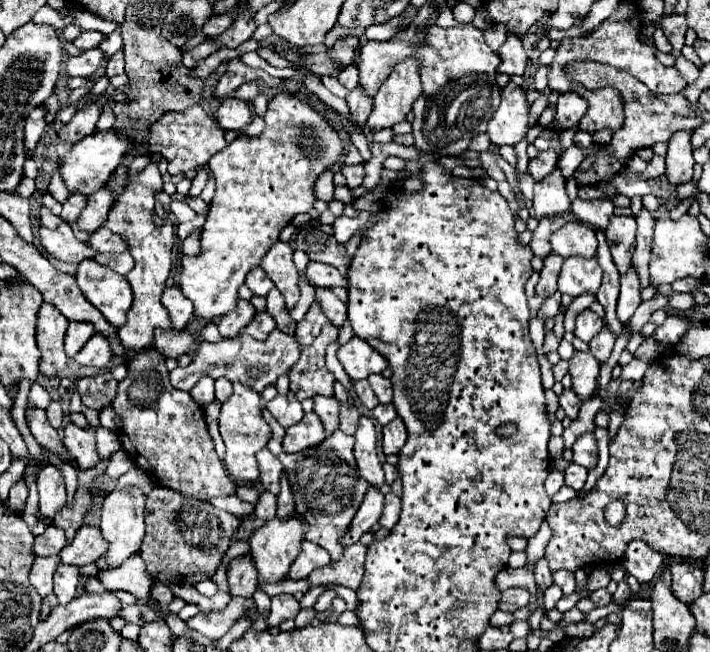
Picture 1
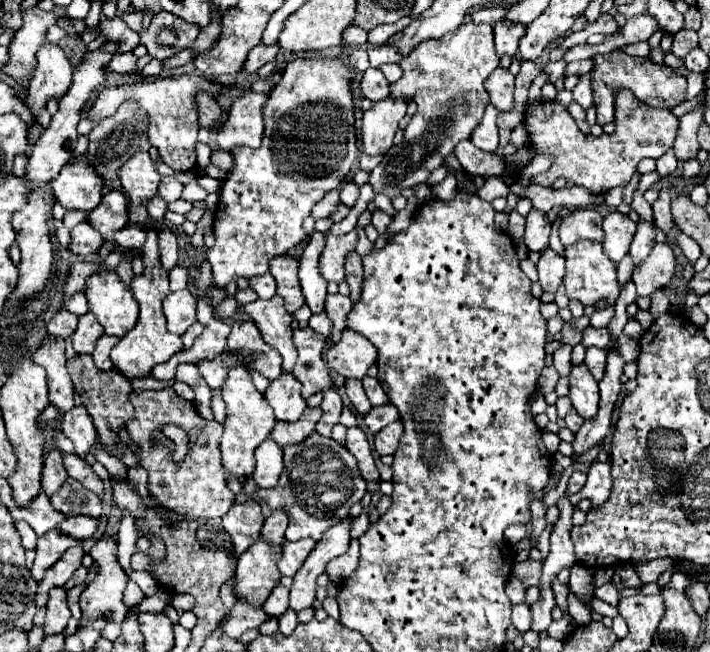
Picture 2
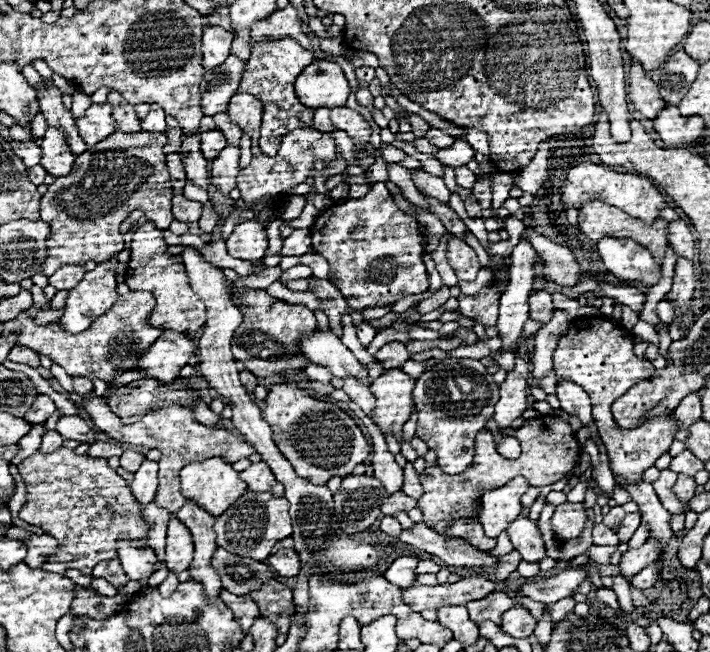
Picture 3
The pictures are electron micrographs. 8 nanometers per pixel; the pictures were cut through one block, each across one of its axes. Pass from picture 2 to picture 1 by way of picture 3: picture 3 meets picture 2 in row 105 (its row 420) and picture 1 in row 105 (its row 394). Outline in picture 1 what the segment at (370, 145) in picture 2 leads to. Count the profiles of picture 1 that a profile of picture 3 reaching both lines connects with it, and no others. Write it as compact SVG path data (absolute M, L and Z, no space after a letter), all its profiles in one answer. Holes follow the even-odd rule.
M410 56L394 66L392 74L386 82L382 82L378 94L374 96L374 110L366 122L370 132L392 128L402 122L420 94L422 86L418 78L418 60Z

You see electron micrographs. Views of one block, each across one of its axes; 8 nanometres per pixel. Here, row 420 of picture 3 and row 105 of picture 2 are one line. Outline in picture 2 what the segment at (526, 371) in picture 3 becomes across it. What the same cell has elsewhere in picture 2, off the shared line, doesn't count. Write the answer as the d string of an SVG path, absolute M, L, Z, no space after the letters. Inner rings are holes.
M496 68L488 78L486 78L486 92L490 96L490 102L498 108L498 112L508 112L514 104L514 76L504 70Z

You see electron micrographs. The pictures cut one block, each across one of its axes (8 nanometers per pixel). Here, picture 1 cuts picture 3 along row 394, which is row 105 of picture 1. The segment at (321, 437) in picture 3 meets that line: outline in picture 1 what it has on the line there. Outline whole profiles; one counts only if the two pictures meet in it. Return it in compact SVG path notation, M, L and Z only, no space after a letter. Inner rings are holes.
M278 92L268 102L264 122L266 126L262 134L274 134L274 152L264 140L240 134L232 144L214 154L214 158L210 160L210 168L216 178L216 196L210 204L208 218L202 228L202 254L182 256L182 272L178 278L180 290L188 300L192 300L196 308L196 318L204 322L212 322L214 318L222 318L224 314L234 310L238 288L244 284L246 274L260 264L268 248L278 242L282 228L288 226L296 214L312 210L312 204L316 200L314 182L322 172L336 164L344 152L344 144L330 122L292 92Z

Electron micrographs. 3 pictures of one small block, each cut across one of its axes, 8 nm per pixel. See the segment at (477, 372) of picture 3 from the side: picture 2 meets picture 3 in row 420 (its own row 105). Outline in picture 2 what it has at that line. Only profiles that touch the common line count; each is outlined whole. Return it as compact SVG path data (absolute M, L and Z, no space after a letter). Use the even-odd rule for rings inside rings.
M474 22L462 24L438 40L420 42L410 56L400 62L404 76L390 84L390 96L410 98L418 104L418 110L406 128L404 142L392 146L388 150L390 156L370 172L368 182L376 194L386 194L394 200L394 188L412 188L426 182L430 172L444 164L444 158L454 152L458 142L470 140L490 102L484 82L488 74L498 68L498 62L500 58L494 50L492 26Z

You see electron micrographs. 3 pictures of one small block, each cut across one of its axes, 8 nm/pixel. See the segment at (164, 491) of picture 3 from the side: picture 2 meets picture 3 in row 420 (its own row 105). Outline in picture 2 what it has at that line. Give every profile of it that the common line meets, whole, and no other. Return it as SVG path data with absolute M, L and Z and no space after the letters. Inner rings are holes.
M178 74L170 78L156 78L154 82L142 80L142 82L132 82L132 84L122 84L116 88L104 88L94 106L88 112L88 118L80 120L78 132L88 134L100 120L112 116L118 110L118 104L122 102L138 102L140 108L146 110L148 114L148 138L151 146L156 146L160 152L160 158L164 164L168 164L172 170L178 172L188 172L196 168L196 142L198 142L198 106L196 106L196 94L198 92L212 92L212 94L222 94L222 86L218 82L206 80L198 74Z

